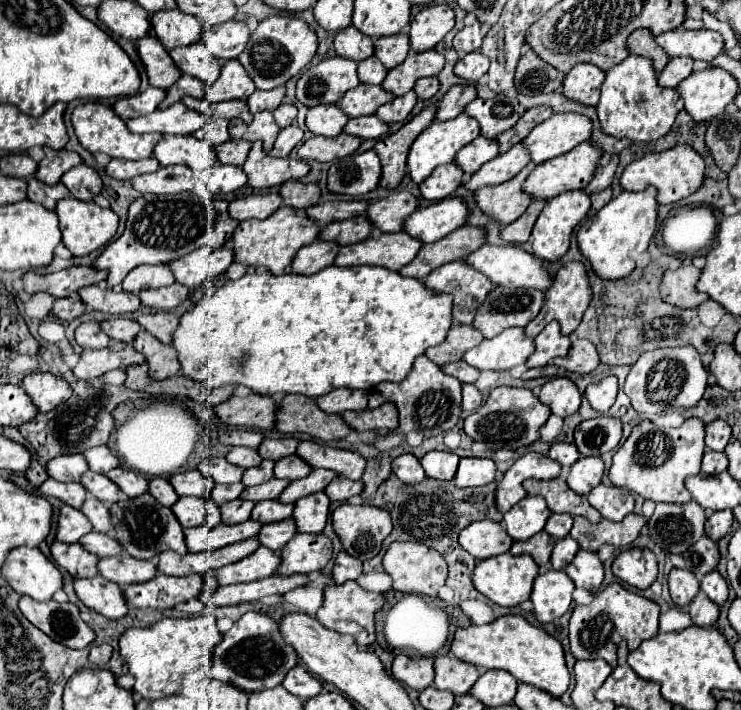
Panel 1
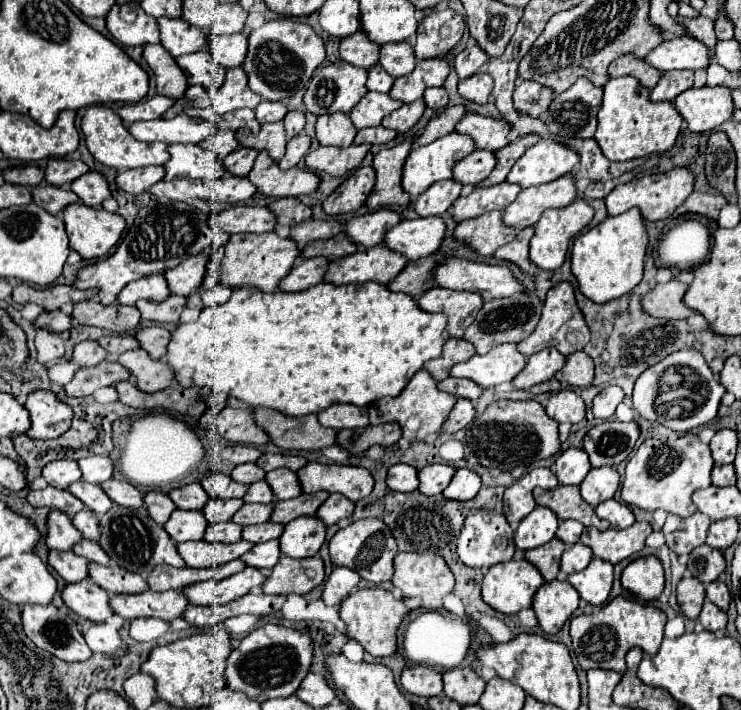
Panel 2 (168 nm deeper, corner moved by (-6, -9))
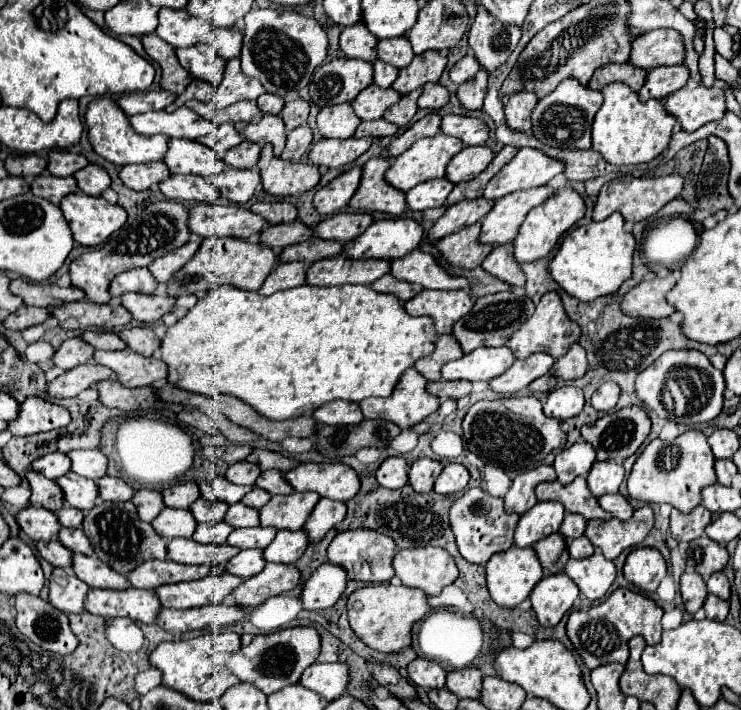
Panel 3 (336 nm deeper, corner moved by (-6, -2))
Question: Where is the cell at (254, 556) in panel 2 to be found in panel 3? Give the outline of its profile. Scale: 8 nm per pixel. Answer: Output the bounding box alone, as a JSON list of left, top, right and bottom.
[226,548,266,578]

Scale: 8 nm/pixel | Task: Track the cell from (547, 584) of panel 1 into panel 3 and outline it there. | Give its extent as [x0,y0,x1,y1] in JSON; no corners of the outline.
[530,574,578,626]

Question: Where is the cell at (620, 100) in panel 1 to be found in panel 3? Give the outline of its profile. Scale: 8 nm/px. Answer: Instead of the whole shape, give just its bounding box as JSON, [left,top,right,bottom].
[592,82,676,164]

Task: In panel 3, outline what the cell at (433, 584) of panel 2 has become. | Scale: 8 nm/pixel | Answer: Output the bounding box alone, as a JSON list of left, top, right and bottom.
[394,548,458,596]

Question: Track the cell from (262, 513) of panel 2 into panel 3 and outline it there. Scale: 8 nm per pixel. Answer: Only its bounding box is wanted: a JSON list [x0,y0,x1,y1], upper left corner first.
[224,502,258,528]

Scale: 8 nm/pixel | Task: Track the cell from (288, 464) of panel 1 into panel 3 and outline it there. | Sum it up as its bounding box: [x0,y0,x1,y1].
[256,470,294,494]

